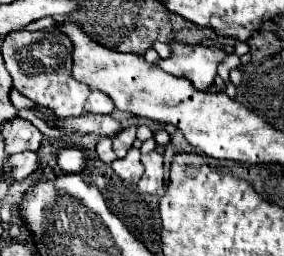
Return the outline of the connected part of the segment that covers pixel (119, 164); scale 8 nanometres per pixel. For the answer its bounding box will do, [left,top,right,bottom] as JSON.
[111,147,143,183]

